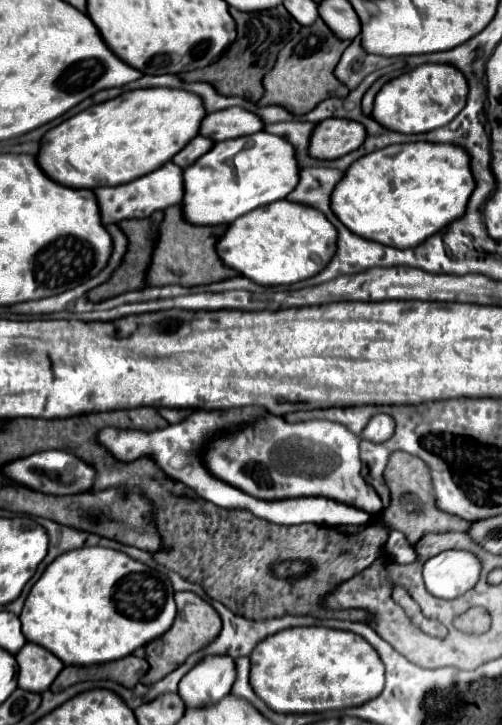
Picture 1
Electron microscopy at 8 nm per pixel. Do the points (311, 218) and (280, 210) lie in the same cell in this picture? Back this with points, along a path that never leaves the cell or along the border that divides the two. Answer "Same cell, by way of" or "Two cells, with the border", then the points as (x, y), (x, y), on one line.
Same cell, by way of (308, 211)

